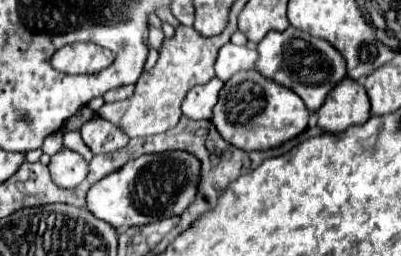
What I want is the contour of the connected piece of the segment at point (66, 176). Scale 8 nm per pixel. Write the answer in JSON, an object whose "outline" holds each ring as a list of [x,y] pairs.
{"outline":[[[60,149],[50,157],[50,177],[58,187],[76,187],[88,175],[88,163],[70,149]]]}

